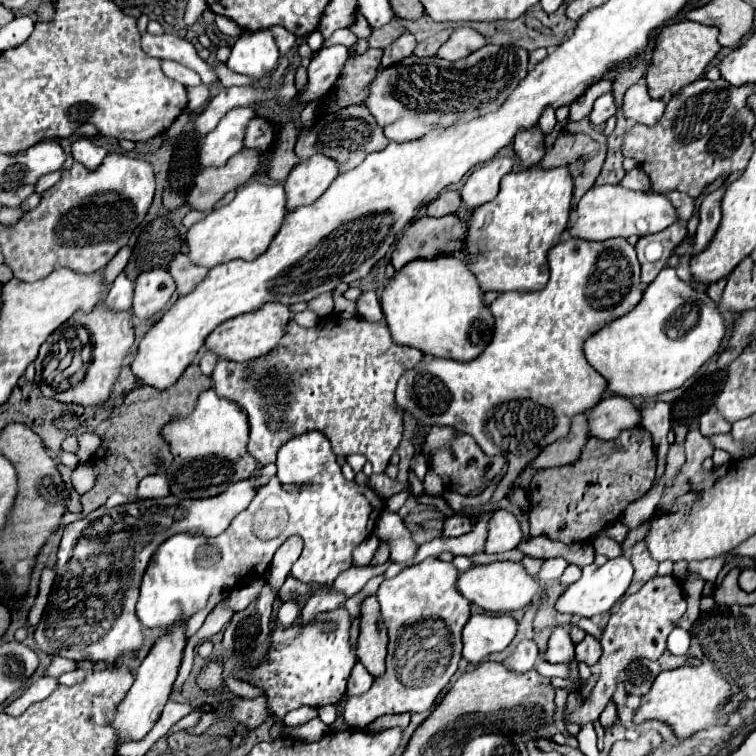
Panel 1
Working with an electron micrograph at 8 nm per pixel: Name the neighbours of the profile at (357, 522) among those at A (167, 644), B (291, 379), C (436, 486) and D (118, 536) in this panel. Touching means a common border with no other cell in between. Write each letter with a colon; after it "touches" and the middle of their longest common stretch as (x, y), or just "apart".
A: touches (178, 619)
B: touches (325, 438)
C: apart
D: touches (191, 534)

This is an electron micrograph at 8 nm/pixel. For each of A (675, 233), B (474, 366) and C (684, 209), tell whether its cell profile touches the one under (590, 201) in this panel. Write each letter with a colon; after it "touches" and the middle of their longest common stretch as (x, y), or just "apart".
A: touches (661, 231)
B: touches (598, 240)
C: touches (672, 205)

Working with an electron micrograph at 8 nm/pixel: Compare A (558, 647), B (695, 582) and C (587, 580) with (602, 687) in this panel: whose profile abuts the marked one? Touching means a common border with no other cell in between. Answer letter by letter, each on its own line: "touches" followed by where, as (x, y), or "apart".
A: apart
B: touches (686, 605)
C: touches (615, 606)

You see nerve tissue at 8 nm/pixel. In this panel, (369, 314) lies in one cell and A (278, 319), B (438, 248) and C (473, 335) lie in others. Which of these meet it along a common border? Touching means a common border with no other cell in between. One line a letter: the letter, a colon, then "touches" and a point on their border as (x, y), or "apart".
A: apart
B: apart
C: touches (381, 307)

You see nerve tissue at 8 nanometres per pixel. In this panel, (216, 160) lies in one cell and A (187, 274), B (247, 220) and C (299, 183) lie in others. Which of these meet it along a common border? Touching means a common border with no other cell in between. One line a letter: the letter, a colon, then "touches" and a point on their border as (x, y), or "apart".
A: apart
B: apart
C: apart

